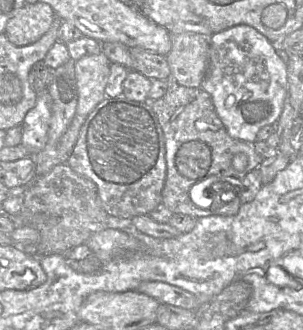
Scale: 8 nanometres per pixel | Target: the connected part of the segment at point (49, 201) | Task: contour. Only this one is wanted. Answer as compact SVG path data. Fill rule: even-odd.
M67 163L58 164L48 173L35 177L26 187L23 208L50 215L48 223L38 229L38 257L64 254L70 248L84 244L93 233L108 228L109 215L102 207L96 185L72 170Z

